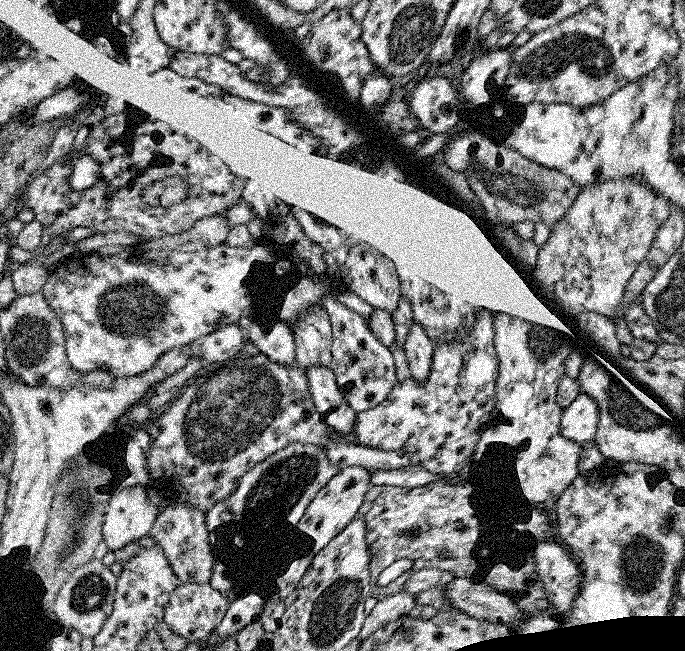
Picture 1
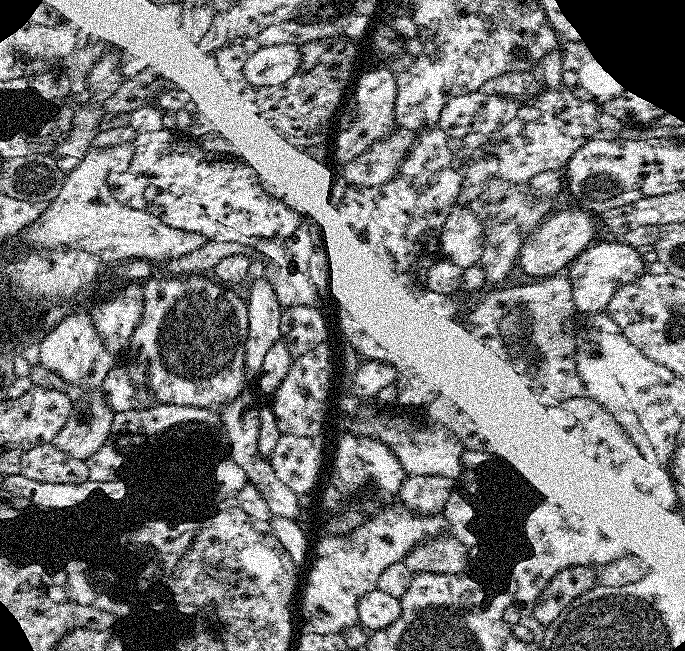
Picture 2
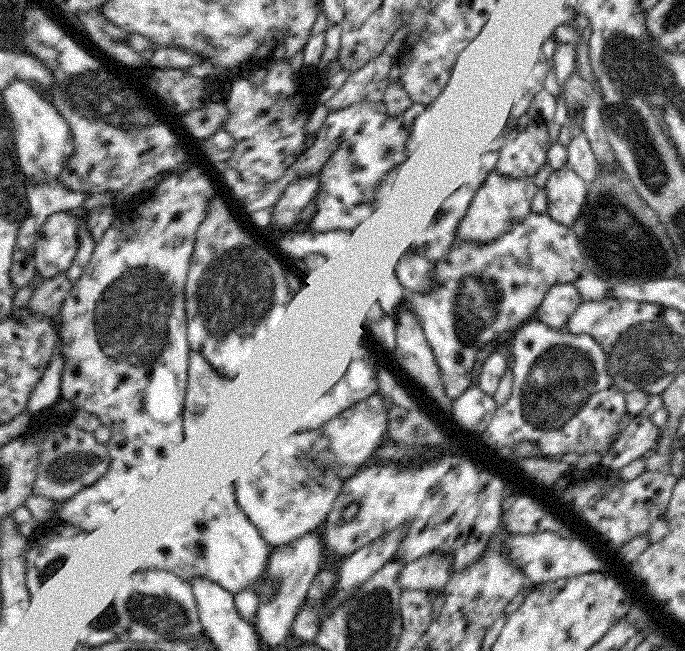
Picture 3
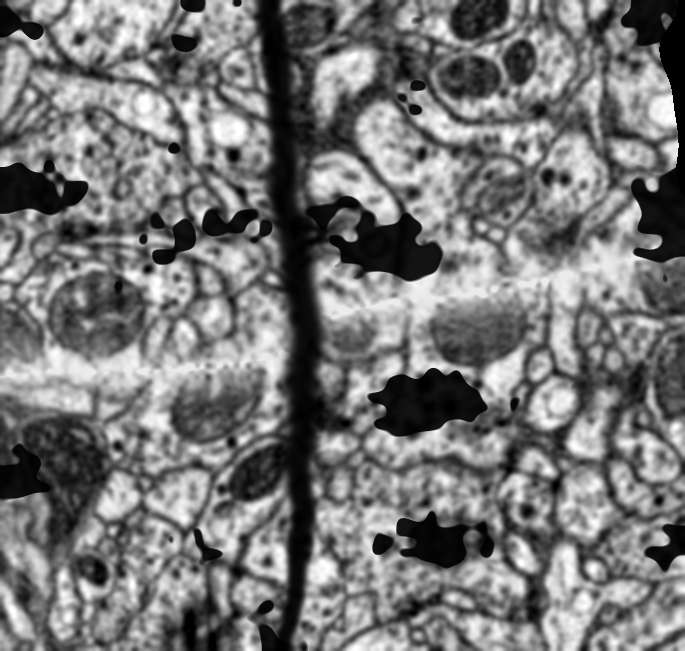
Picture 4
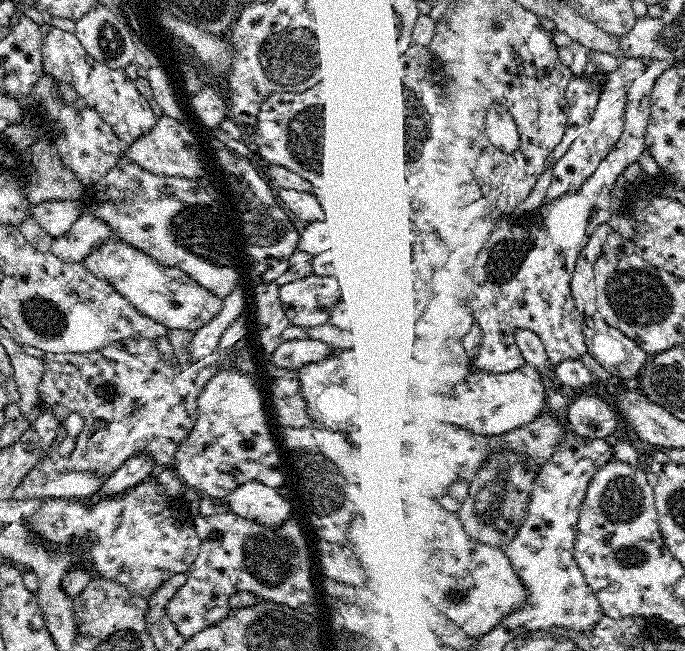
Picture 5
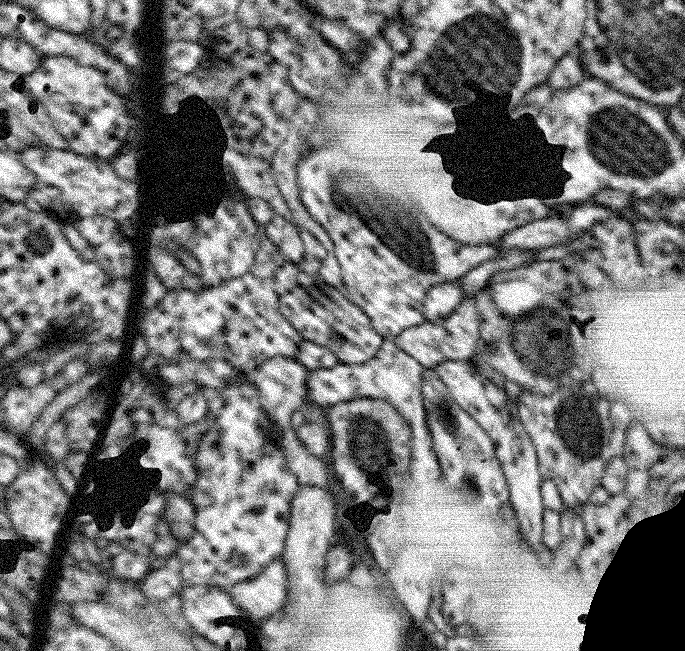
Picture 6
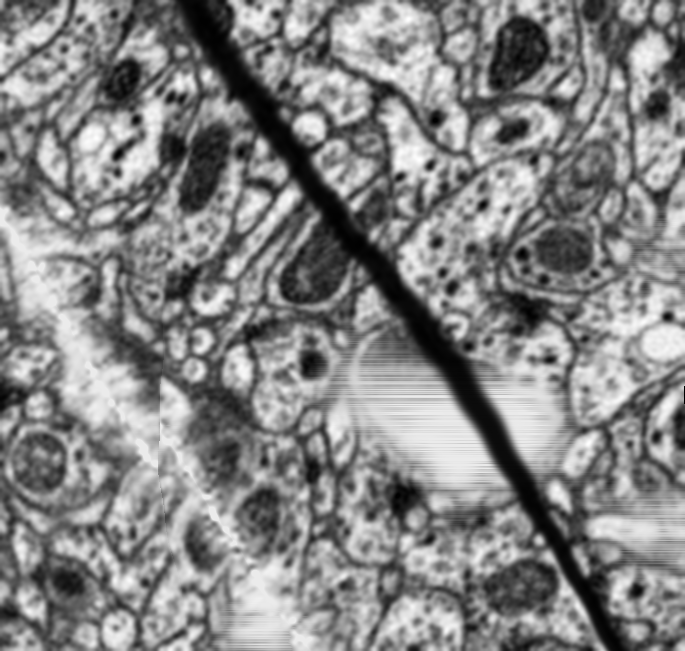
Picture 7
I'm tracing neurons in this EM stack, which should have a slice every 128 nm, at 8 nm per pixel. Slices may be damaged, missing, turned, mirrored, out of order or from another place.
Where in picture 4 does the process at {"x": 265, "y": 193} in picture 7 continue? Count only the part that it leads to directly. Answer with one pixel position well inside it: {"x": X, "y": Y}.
{"x": 253, "y": 103}

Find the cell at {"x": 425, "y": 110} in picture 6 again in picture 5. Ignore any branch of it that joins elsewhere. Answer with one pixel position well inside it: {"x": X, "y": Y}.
{"x": 278, "y": 561}

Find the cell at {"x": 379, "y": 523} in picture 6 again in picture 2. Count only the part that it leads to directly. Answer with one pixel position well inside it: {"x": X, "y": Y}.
{"x": 116, "y": 321}

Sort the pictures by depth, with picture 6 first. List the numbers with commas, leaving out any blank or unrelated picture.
6, 2, 1, 5, 4, 3, 7

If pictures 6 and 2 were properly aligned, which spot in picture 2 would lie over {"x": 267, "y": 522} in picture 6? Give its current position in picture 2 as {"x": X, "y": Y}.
{"x": 184, "y": 210}

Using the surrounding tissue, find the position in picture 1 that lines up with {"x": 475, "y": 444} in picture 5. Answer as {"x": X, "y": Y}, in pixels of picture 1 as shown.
{"x": 495, "y": 209}

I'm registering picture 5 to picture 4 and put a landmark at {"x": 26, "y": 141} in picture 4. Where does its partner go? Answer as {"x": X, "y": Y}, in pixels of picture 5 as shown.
{"x": 555, "y": 45}

